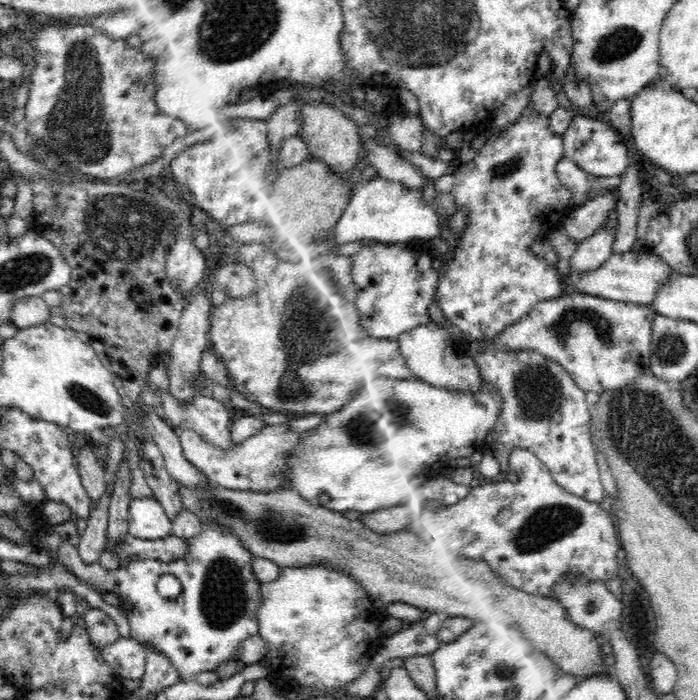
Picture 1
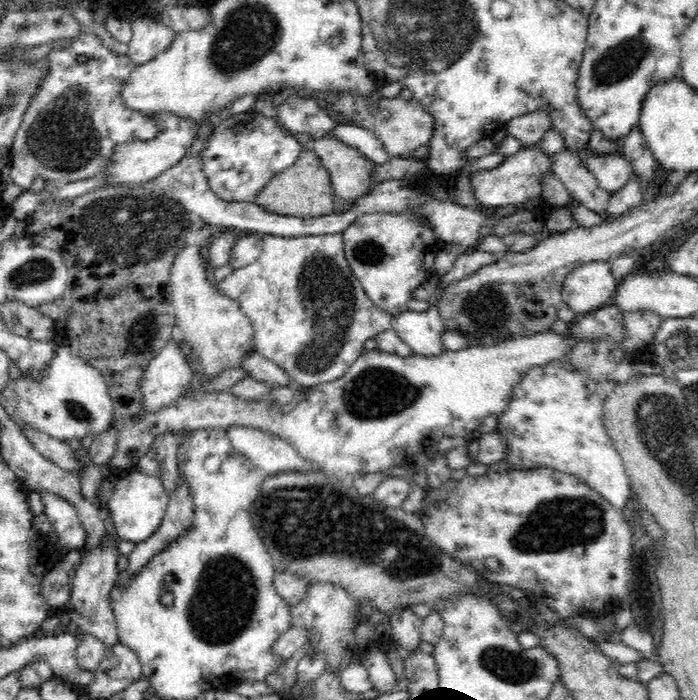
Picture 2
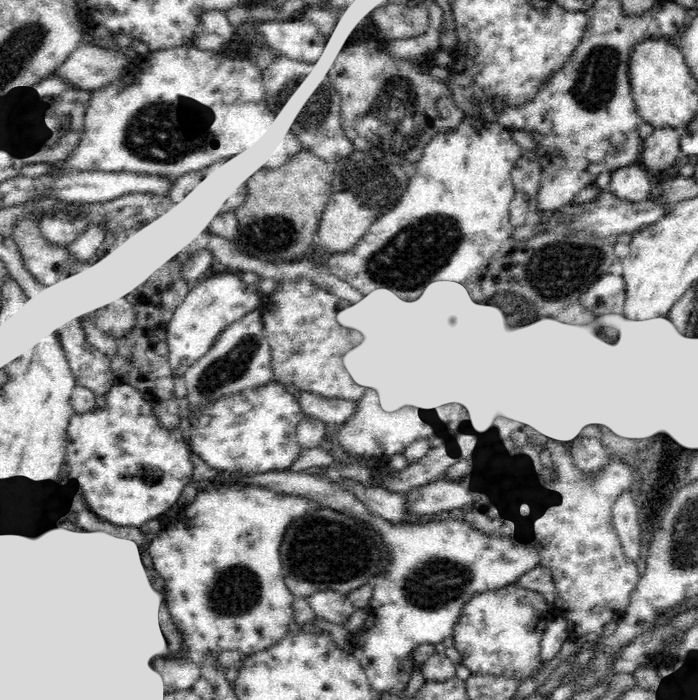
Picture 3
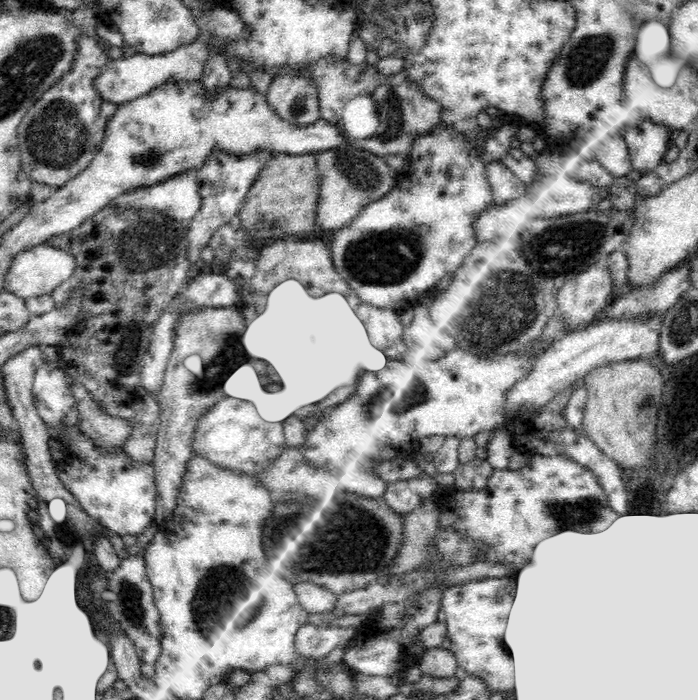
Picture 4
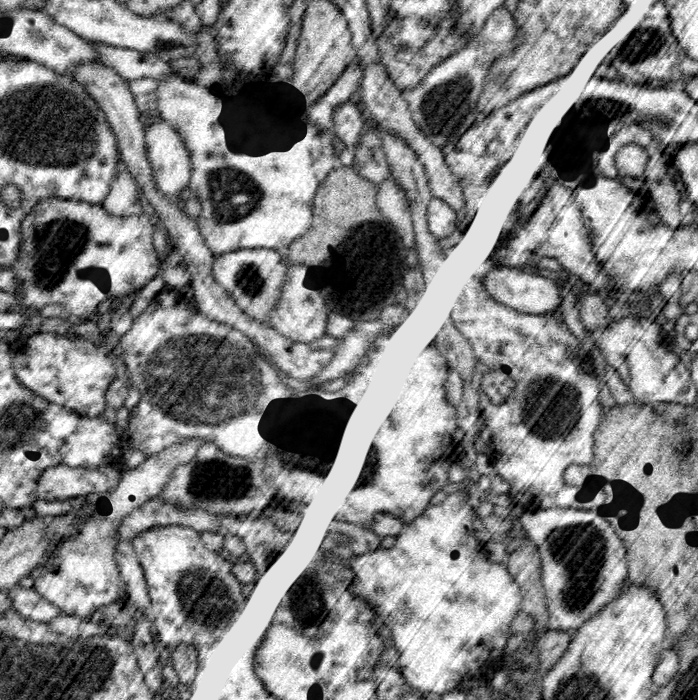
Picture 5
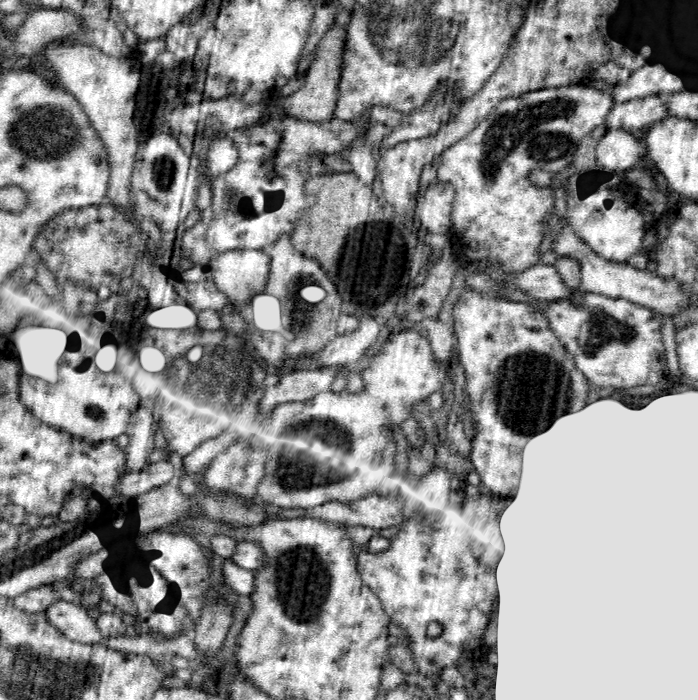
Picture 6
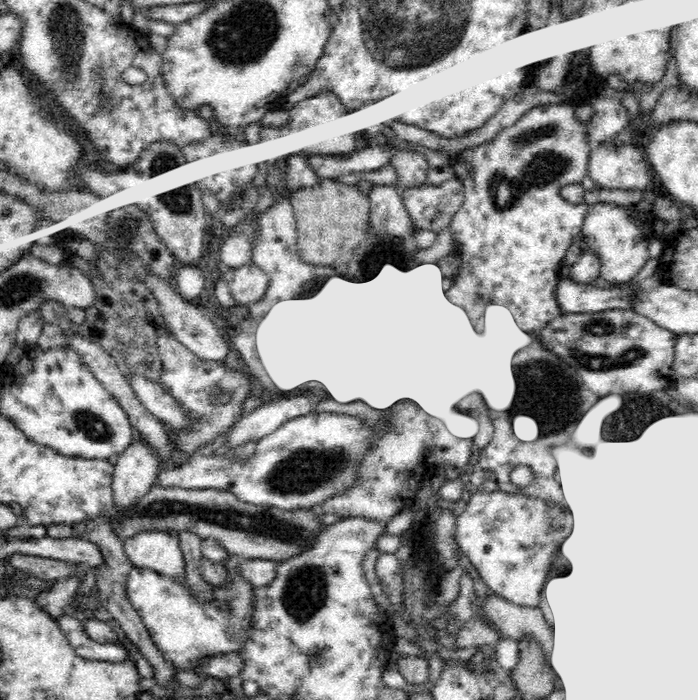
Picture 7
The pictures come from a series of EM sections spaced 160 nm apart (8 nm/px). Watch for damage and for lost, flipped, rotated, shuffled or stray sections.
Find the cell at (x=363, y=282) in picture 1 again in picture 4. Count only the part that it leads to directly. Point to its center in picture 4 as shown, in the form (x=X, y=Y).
(x=398, y=250)

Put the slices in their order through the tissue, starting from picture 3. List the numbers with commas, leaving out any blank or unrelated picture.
3, 4, 2, 1, 7, 6, 5

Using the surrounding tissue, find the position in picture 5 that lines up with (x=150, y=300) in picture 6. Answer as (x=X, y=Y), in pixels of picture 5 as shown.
(x=147, y=298)

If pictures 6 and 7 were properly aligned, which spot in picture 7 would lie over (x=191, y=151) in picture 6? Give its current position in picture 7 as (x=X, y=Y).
(x=194, y=147)

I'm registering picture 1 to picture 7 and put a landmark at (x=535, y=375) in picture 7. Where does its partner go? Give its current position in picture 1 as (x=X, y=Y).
(x=530, y=369)

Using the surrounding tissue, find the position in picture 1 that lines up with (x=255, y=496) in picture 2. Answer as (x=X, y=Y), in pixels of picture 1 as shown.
(x=242, y=503)

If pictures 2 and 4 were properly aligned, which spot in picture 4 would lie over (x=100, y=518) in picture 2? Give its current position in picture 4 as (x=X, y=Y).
(x=91, y=518)

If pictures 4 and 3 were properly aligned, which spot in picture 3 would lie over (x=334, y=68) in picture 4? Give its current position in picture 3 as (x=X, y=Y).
(x=345, y=77)

